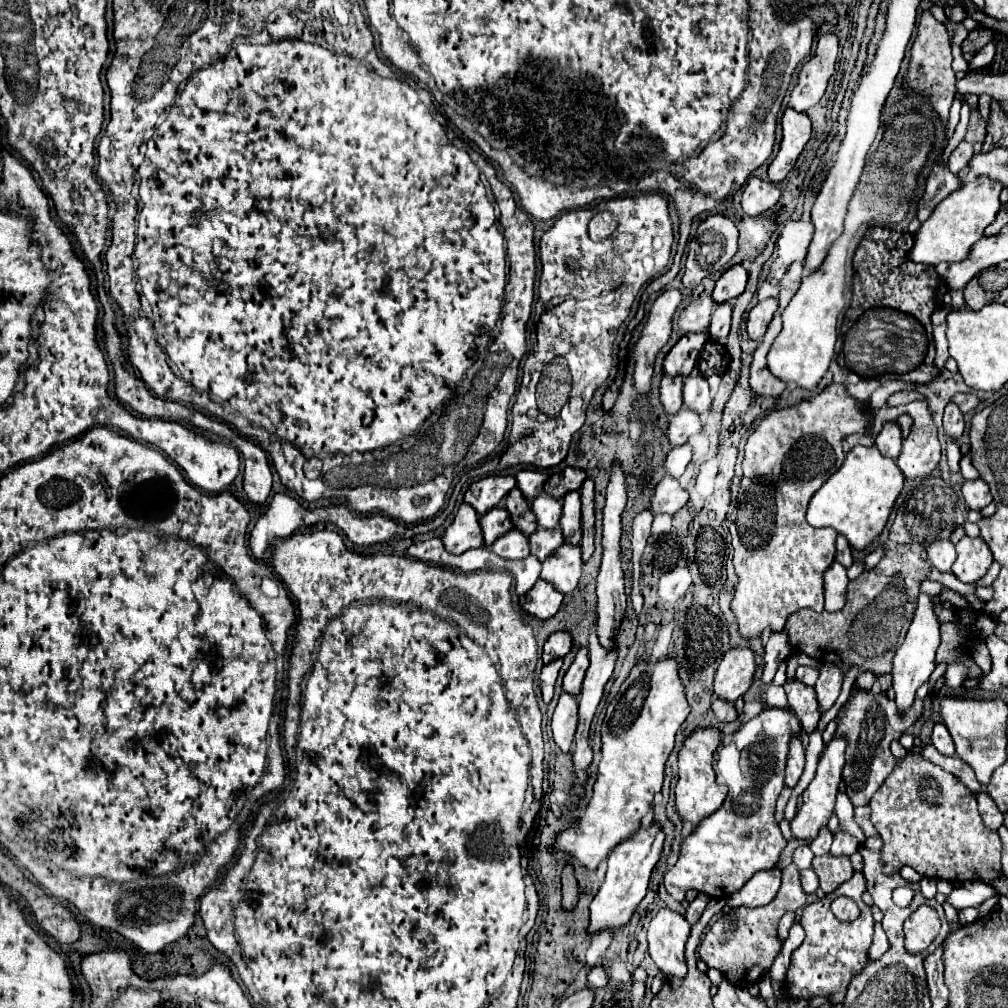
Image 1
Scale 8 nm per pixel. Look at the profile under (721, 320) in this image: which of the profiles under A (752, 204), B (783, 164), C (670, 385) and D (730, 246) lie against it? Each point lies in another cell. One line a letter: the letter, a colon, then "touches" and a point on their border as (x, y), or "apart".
A: apart
B: apart
C: apart
D: apart

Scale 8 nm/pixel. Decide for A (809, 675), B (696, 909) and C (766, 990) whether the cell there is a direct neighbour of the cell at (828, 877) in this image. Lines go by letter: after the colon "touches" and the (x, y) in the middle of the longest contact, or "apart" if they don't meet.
A: apart
B: apart
C: apart

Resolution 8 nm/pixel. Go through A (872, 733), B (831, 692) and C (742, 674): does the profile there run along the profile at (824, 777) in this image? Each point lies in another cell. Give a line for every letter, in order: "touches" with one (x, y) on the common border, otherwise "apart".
A: touches (844, 754)
B: apart
C: apart

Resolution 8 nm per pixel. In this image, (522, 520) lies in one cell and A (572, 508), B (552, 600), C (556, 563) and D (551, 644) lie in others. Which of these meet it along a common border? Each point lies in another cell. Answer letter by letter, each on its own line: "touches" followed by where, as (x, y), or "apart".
A: apart
B: apart
C: apart
D: apart

